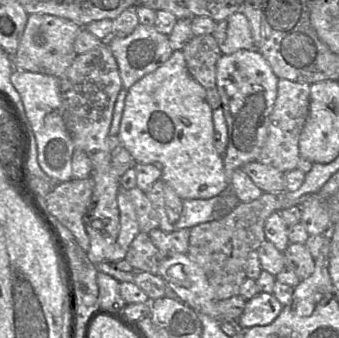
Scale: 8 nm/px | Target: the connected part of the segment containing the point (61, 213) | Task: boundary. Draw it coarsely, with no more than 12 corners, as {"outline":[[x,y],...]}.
{"outline":[[91,176],[57,183],[45,197],[57,218],[87,252],[84,215]]}

